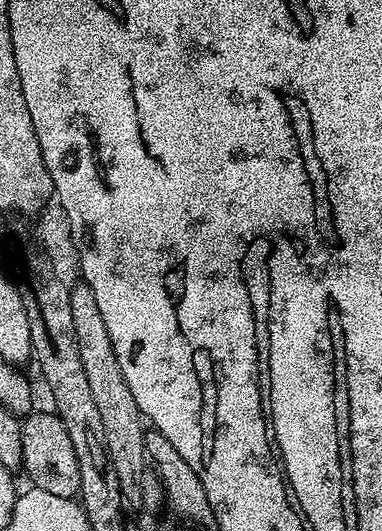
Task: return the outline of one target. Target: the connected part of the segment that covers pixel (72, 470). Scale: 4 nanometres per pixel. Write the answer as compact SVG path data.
M32 410L23 417L22 432L22 472L28 475L28 484L46 490L46 494L58 494L58 498L73 499L80 491L78 458L74 452L74 442L66 432L55 411L36 412Z

